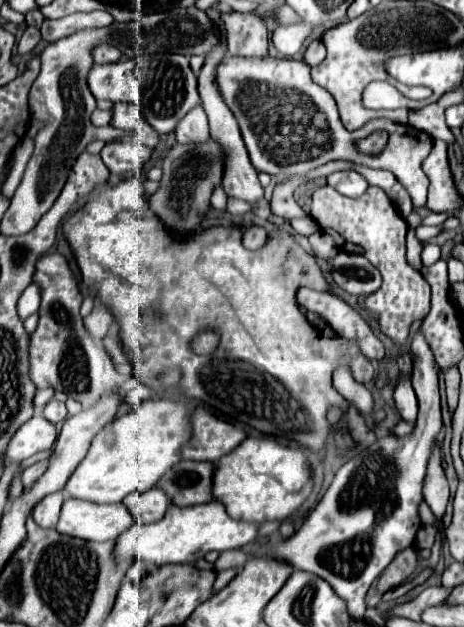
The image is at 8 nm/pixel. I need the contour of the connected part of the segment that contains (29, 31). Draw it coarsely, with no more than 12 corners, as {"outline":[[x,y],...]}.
{"outline":[[27,27],[19,53],[31,53],[41,41],[37,27]]}

